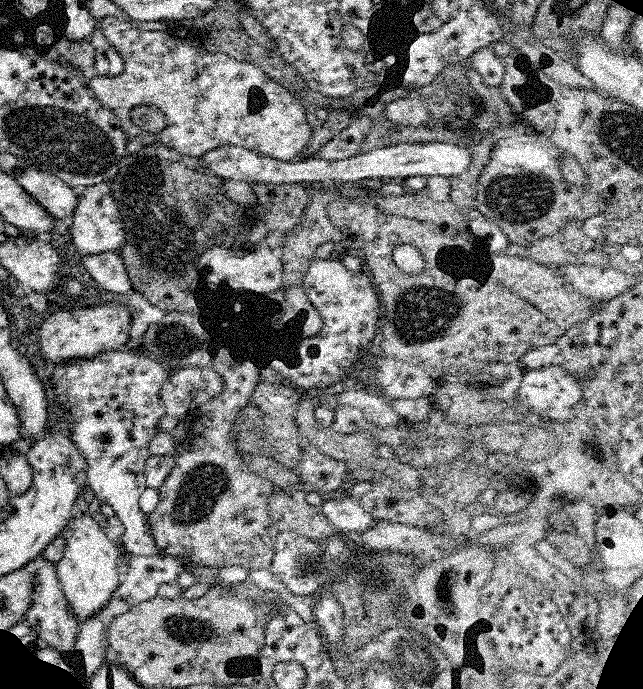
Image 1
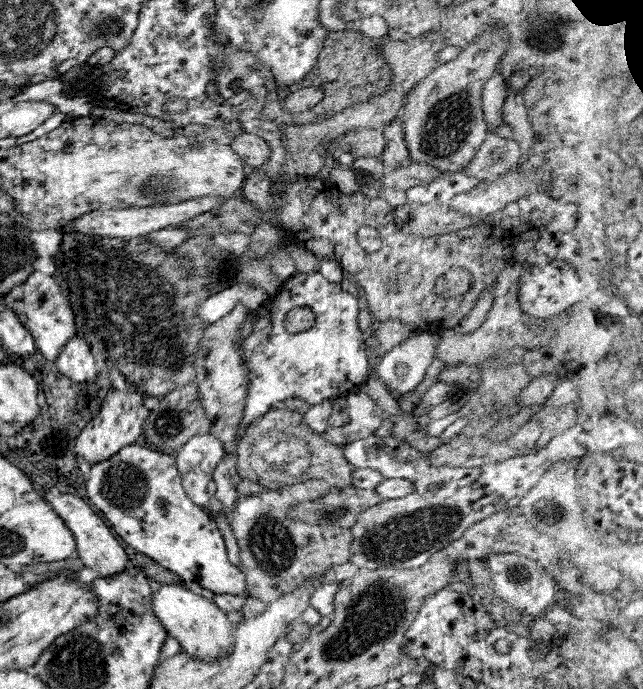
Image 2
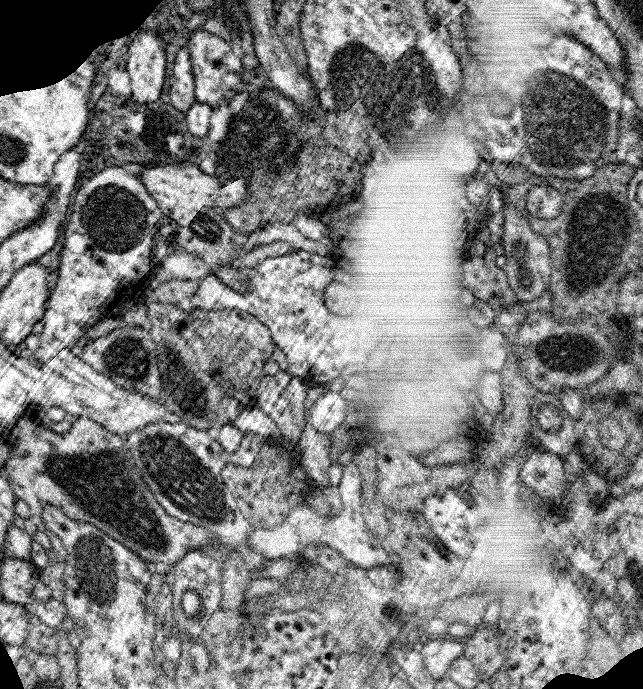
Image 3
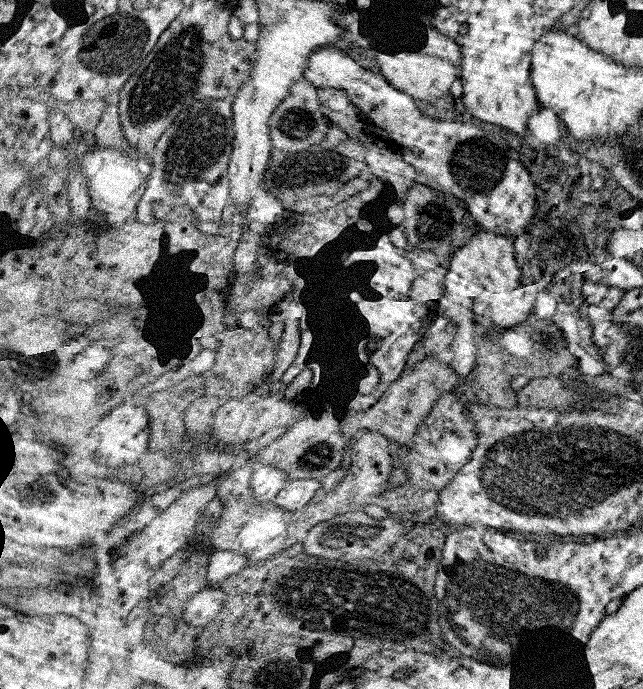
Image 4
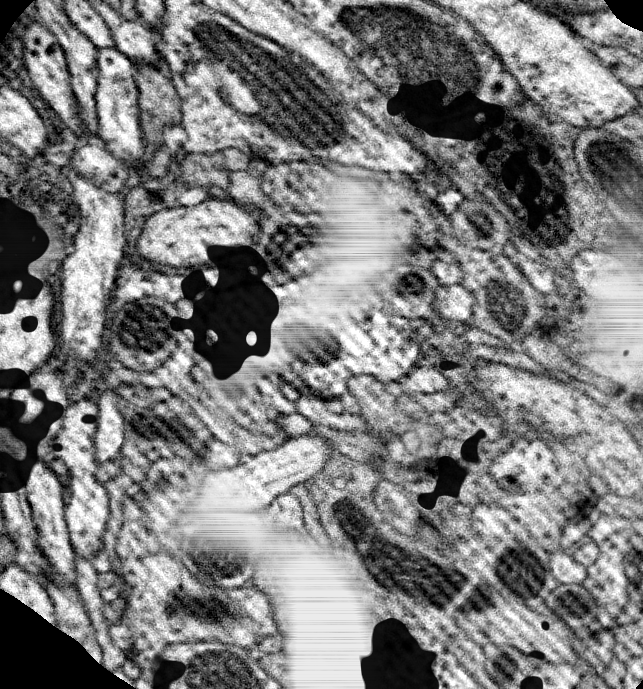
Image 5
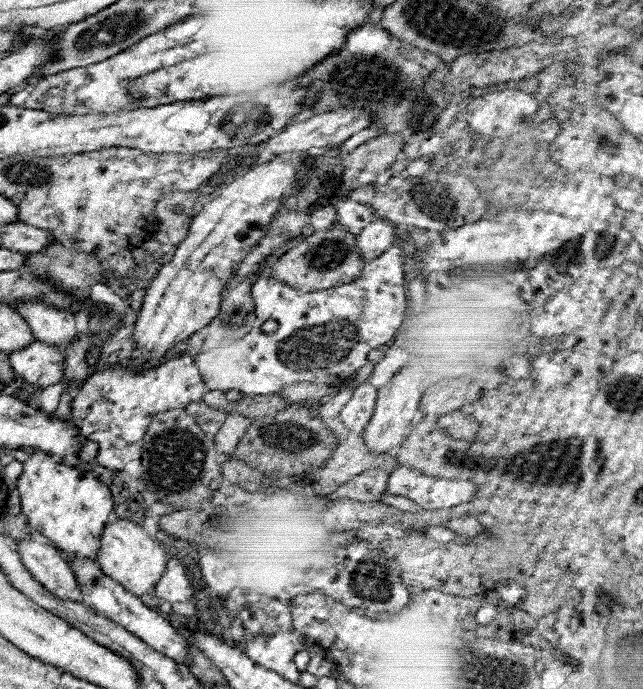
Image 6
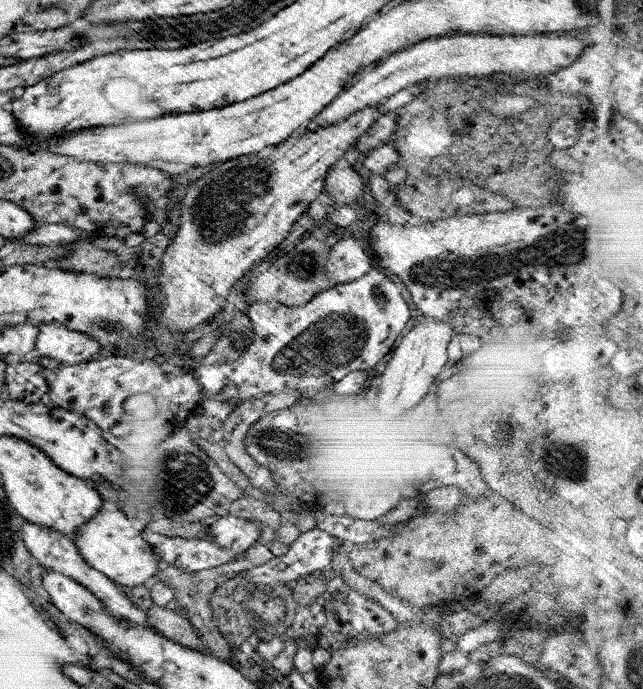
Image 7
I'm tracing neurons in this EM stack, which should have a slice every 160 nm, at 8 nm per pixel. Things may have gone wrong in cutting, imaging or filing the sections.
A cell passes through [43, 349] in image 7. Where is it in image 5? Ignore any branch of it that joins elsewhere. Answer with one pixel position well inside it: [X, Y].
[117, 121]

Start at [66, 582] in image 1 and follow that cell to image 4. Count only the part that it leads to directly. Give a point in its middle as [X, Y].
[425, 76]

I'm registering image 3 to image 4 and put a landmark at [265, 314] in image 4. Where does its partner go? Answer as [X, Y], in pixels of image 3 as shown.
[309, 390]

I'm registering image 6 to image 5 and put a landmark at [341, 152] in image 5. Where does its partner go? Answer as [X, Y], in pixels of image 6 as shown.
[214, 183]

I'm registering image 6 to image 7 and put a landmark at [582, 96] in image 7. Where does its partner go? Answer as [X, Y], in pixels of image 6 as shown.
[567, 98]

